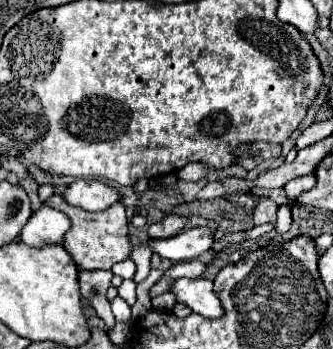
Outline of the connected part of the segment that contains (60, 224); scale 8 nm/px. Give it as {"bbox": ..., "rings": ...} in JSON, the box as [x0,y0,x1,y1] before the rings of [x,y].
{"bbox":[19,206,71,248],"rings":[[[41,206],[37,212],[31,214],[29,222],[19,234],[19,240],[29,246],[43,248],[47,244],[63,242],[63,236],[69,228],[71,228],[71,220],[63,212],[51,206]]]}

